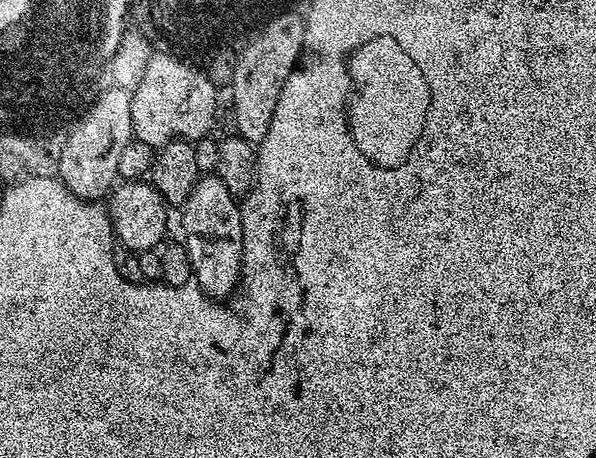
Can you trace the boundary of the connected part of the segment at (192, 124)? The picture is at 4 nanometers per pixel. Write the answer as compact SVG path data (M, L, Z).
M150 56L146 71L132 92L132 134L136 140L155 149L173 138L195 141L214 126L216 119L211 116L211 99L211 89L195 71L187 71L175 59Z

